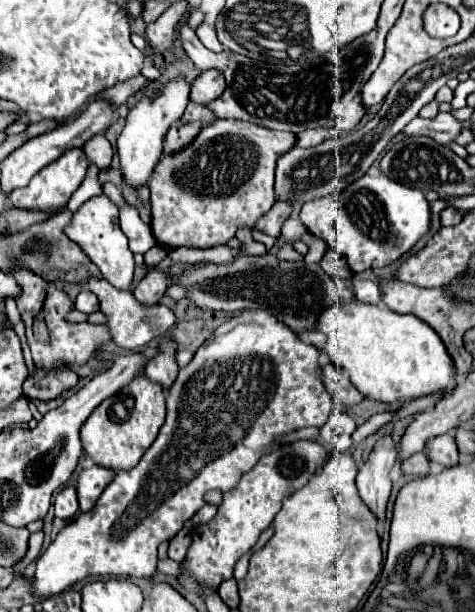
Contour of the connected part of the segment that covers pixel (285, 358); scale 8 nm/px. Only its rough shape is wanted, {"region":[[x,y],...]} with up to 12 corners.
{"region":[[277,317],[219,325],[139,465],[37,559],[35,595],[157,547],[335,403]]}

